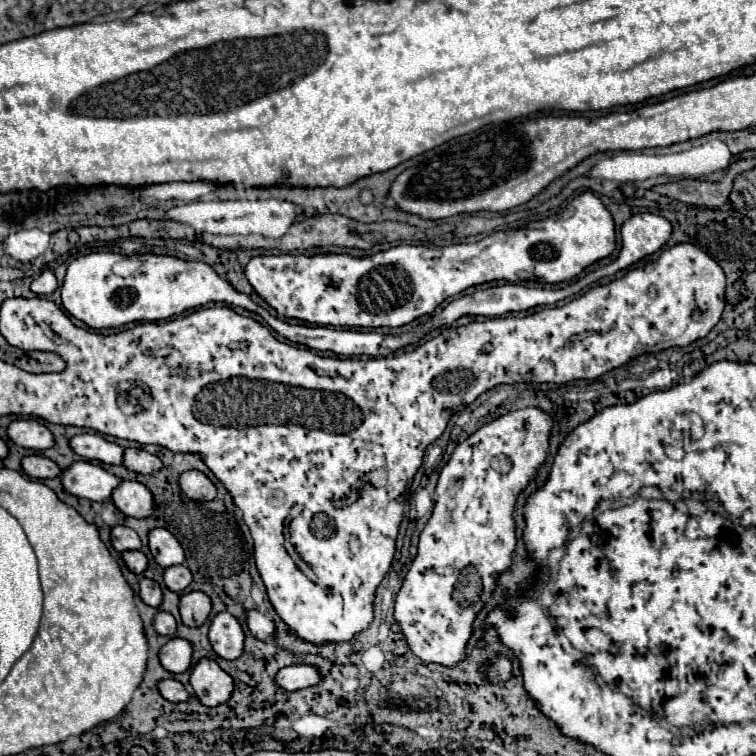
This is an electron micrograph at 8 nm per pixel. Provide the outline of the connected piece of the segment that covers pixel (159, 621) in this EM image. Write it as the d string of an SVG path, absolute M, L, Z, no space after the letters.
M159 611L157 617L155 617L155 623L153 623L155 631L159 635L167 635L167 637L173 637L177 633L177 621L171 613L165 613L165 611Z

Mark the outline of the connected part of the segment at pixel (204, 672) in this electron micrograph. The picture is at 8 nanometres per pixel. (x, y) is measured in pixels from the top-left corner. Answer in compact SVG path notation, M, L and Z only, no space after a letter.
M201 659L193 667L191 685L195 697L207 707L217 707L229 701L235 691L235 683L231 675L225 673L213 659Z

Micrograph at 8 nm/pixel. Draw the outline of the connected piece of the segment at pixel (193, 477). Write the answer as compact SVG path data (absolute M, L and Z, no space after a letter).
M185 471L181 475L179 483L181 483L181 489L187 493L189 499L213 501L217 497L217 487L201 471Z

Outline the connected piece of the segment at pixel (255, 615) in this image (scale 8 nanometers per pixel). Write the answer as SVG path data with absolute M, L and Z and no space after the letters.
M253 609L253 611L247 613L247 625L249 625L249 631L257 639L261 639L265 643L273 643L273 639L275 639L275 623L269 617L265 617L263 613Z

